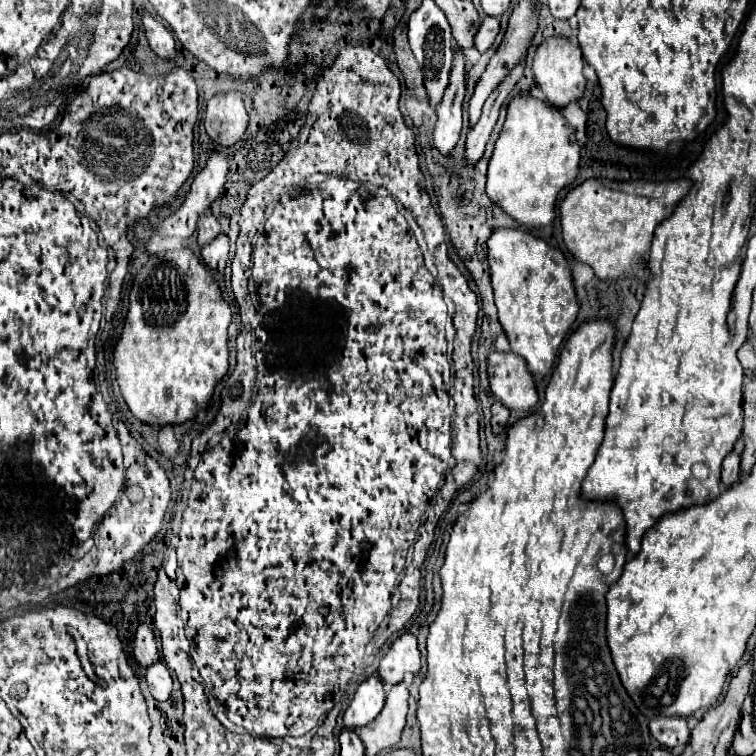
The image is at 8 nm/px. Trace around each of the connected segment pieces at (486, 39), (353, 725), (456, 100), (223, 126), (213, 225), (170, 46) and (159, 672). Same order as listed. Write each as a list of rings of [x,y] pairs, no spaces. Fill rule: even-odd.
[[[486,16],[486,18],[482,20],[482,24],[480,24],[478,34],[476,34],[476,48],[478,48],[480,52],[486,52],[486,50],[494,44],[498,32],[500,32],[500,18]]]
[[[374,672],[368,680],[364,680],[358,686],[352,704],[344,714],[344,728],[356,730],[370,724],[380,714],[384,706],[384,698],[386,698],[386,692],[382,688],[382,682],[378,680],[378,674]]]
[[[458,48],[454,50],[450,84],[444,90],[442,102],[436,106],[438,122],[434,128],[434,146],[442,154],[450,154],[460,138],[464,94],[466,94],[466,64],[464,64],[464,54]]]
[[[238,92],[218,94],[208,100],[206,118],[204,118],[206,134],[220,148],[232,148],[244,138],[248,126],[248,112],[242,104]]]
[[[204,214],[198,220],[198,246],[204,248],[220,236],[220,224],[212,214]]]
[[[144,10],[142,22],[144,22],[144,28],[146,28],[146,38],[150,42],[150,48],[158,54],[158,58],[172,62],[178,54],[172,32],[162,22],[158,22],[148,10]]]
[[[156,662],[150,668],[146,668],[146,682],[150,686],[150,694],[158,702],[166,702],[172,694],[172,676],[170,670],[164,666],[164,662]]]

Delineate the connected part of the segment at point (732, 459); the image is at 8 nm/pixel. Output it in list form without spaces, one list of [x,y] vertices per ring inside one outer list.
[[[732,450],[722,464],[722,482],[726,486],[734,484],[736,478],[740,478],[740,454],[736,450]]]

